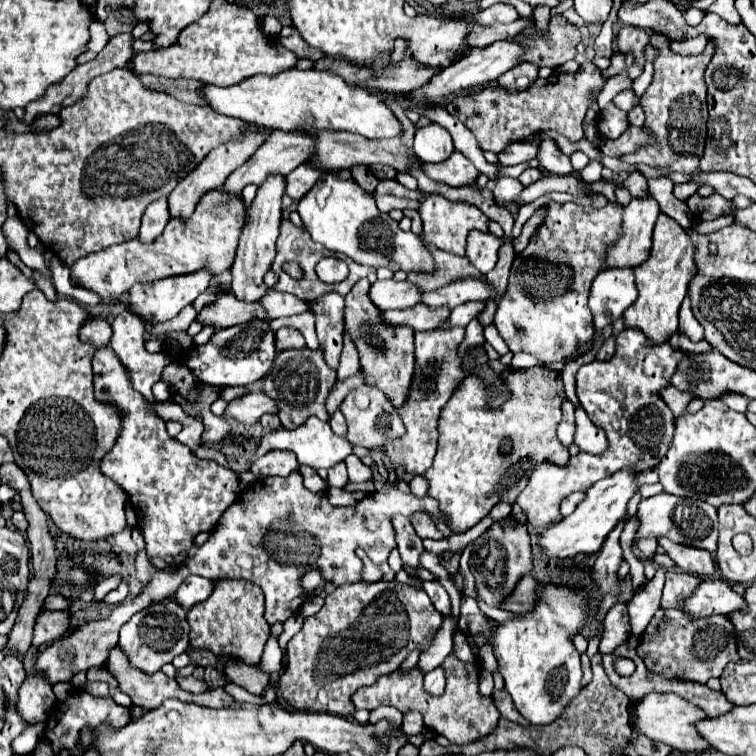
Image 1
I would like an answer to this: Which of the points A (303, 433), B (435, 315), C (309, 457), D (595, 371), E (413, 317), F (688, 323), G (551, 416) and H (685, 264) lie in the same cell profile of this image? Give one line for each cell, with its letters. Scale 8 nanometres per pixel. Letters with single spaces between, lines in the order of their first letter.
A C
B E
D
F
G
H

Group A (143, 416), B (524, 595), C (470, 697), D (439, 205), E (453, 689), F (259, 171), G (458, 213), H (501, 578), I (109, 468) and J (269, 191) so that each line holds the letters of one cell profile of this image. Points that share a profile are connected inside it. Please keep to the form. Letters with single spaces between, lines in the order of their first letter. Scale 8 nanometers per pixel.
A I
B
C E
D G
F
H
J

